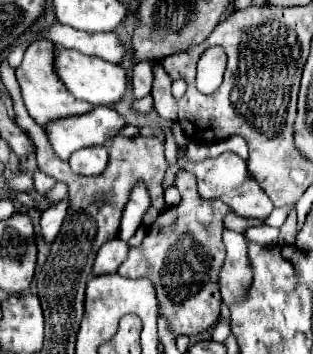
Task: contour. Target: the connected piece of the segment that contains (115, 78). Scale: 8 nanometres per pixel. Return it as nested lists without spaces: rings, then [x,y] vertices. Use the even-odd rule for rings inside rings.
[[[59,49],[55,67],[57,67],[57,75],[61,75],[61,81],[65,83],[65,87],[69,87],[69,91],[77,99],[87,101],[93,107],[99,107],[99,105],[109,107],[109,105],[119,103],[125,97],[125,91],[129,87],[129,77],[119,63],[109,63],[109,61],[103,61],[97,57],[89,57],[79,51],[73,51],[73,49]]]

